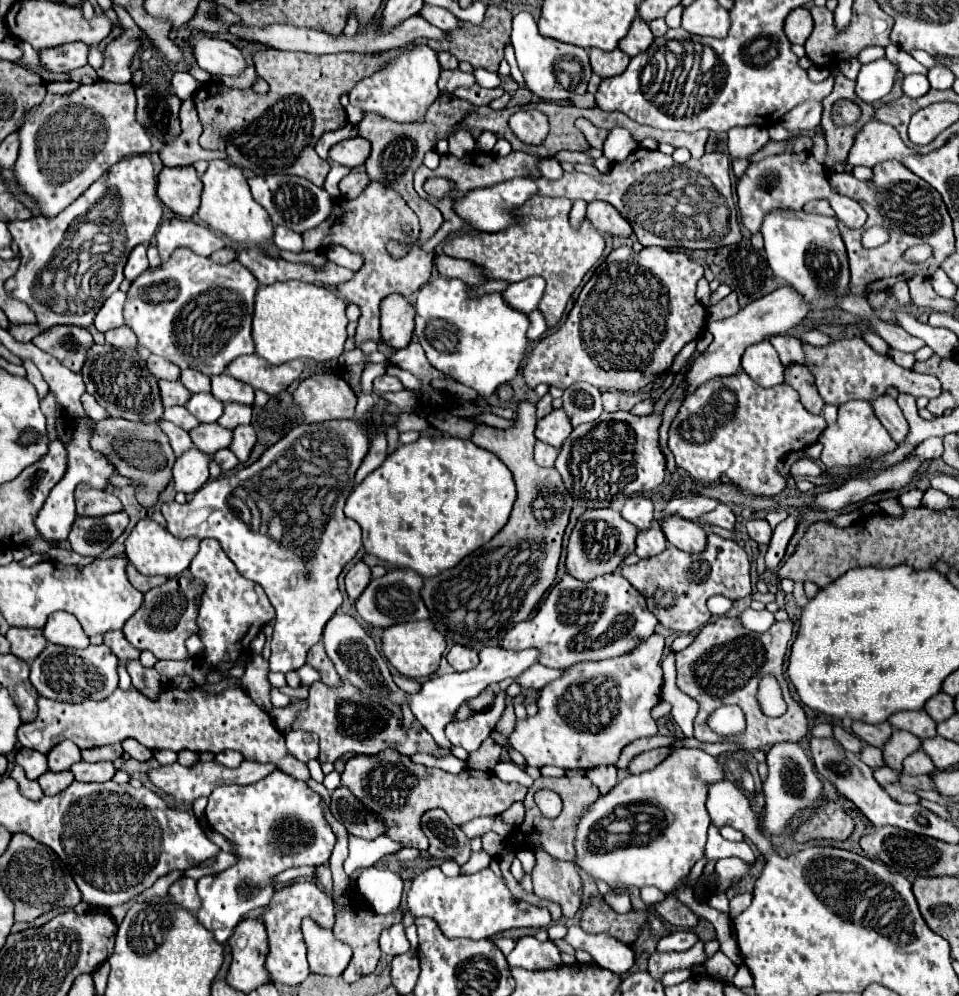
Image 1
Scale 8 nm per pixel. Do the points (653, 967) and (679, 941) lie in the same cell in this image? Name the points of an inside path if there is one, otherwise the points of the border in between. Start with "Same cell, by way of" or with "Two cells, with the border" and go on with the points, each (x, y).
Two cells, with the border (654, 951), (657, 953), (668, 953), (670, 951), (675, 951), (676, 953), (683, 953), (684, 951), (688, 951), (688, 949), (691, 949), (700, 940)

